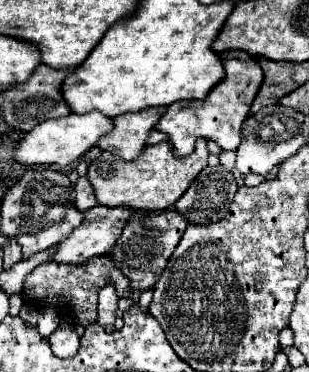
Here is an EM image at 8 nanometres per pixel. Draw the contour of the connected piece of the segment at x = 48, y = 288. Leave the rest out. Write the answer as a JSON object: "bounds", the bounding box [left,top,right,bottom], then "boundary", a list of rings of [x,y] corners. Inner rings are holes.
{"bounds":[21,255,133,327],"boundary":[[[109,255],[91,257],[81,265],[51,261],[51,263],[39,265],[33,273],[29,273],[25,277],[21,297],[23,297],[23,301],[27,301],[31,305],[35,305],[35,301],[37,301],[43,307],[57,307],[61,317],[71,317],[73,325],[87,327],[87,325],[97,321],[97,313],[95,313],[97,293],[105,285],[115,285],[117,295],[123,299],[133,297],[133,293],[129,291],[129,279],[119,271],[119,267],[113,263],[113,259]]]}

